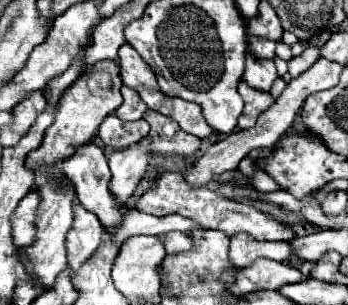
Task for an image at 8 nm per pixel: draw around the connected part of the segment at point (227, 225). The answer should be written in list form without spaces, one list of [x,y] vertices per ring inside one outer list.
[[[162,173],[162,177],[156,179],[156,185],[144,193],[142,203],[146,203],[146,205],[136,205],[136,209],[146,211],[150,215],[158,215],[158,217],[168,215],[168,213],[178,213],[182,217],[194,219],[196,223],[202,223],[206,229],[224,231],[228,237],[232,237],[236,233],[248,233],[258,241],[290,241],[292,239],[290,229],[282,227],[276,219],[272,219],[270,215],[266,215],[250,205],[226,199],[226,197],[218,195],[216,191],[210,191],[208,187],[200,187],[198,191],[190,191],[190,187],[182,187],[180,173]]]

